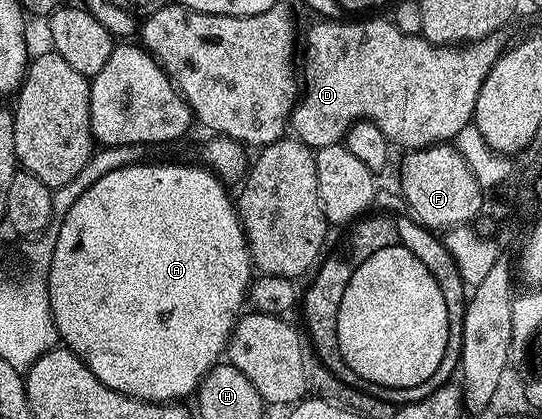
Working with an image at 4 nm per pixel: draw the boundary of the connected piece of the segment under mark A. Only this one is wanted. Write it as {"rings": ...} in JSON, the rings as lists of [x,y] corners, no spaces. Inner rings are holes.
{"rings":[[[139,162],[106,173],[105,177],[78,197],[61,225],[56,248],[53,249],[51,267],[46,271],[46,283],[52,319],[62,346],[74,353],[97,377],[97,381],[117,393],[144,399],[147,403],[174,403],[183,401],[186,395],[194,396],[199,390],[200,381],[206,377],[207,370],[224,358],[227,343],[231,340],[231,330],[244,310],[245,300],[249,295],[253,264],[239,220],[236,200],[227,196],[228,188],[223,180],[202,165],[190,167],[187,163],[151,162]]]}

